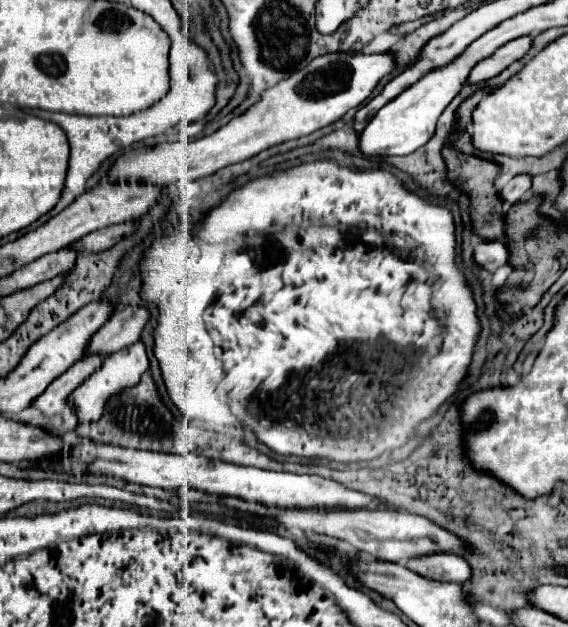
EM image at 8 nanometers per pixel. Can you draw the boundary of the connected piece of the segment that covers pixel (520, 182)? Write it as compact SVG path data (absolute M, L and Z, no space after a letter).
M517 175L517 177L513 177L513 179L501 189L499 197L501 197L503 201L517 203L519 197L521 197L529 187L531 187L531 177L529 177L529 175Z

